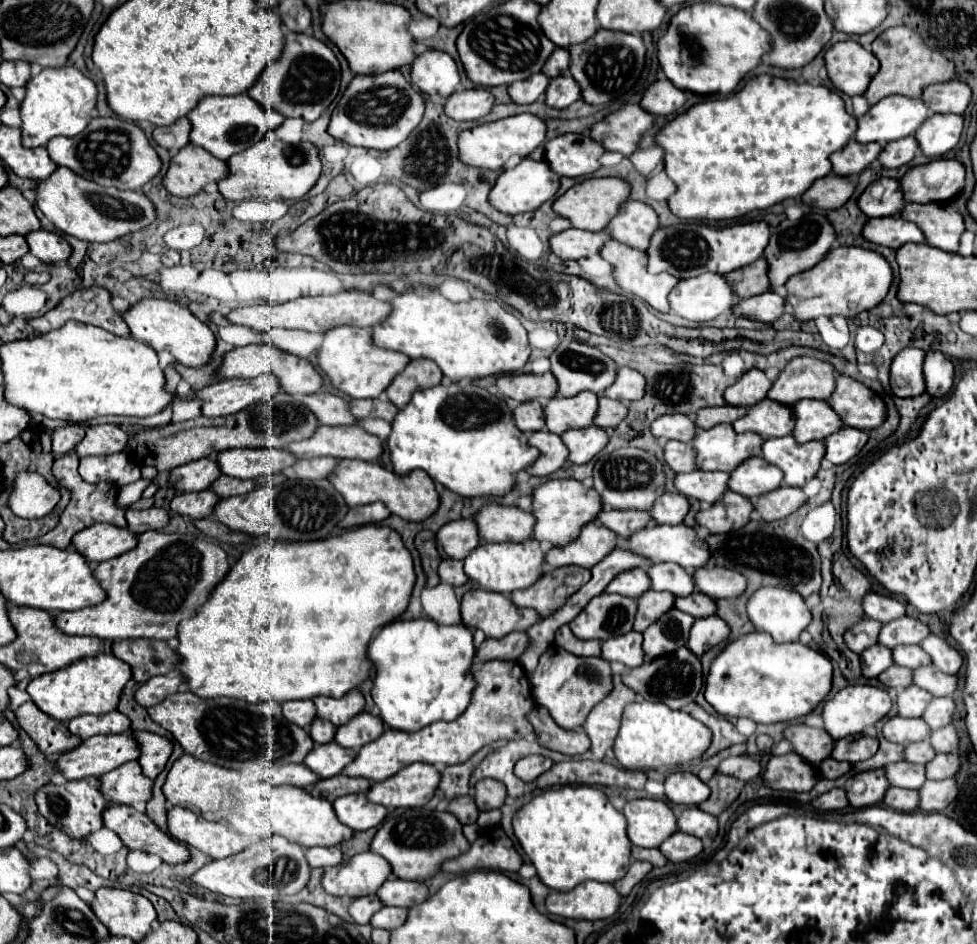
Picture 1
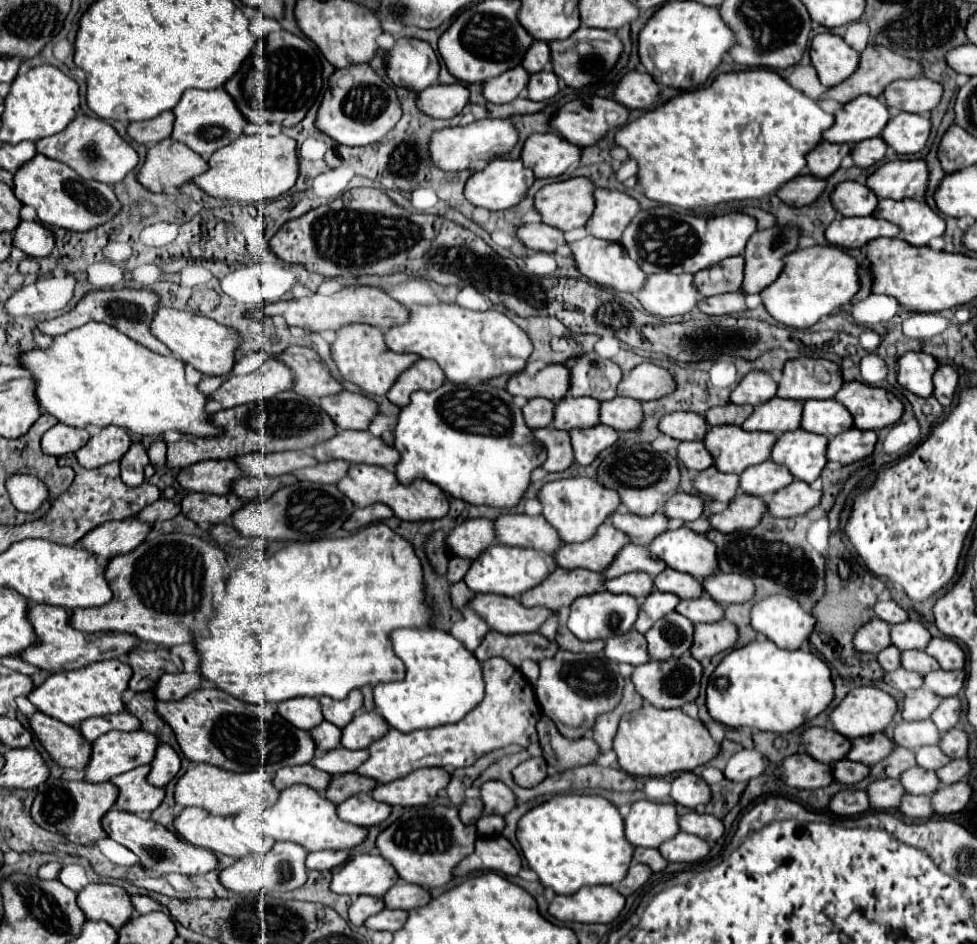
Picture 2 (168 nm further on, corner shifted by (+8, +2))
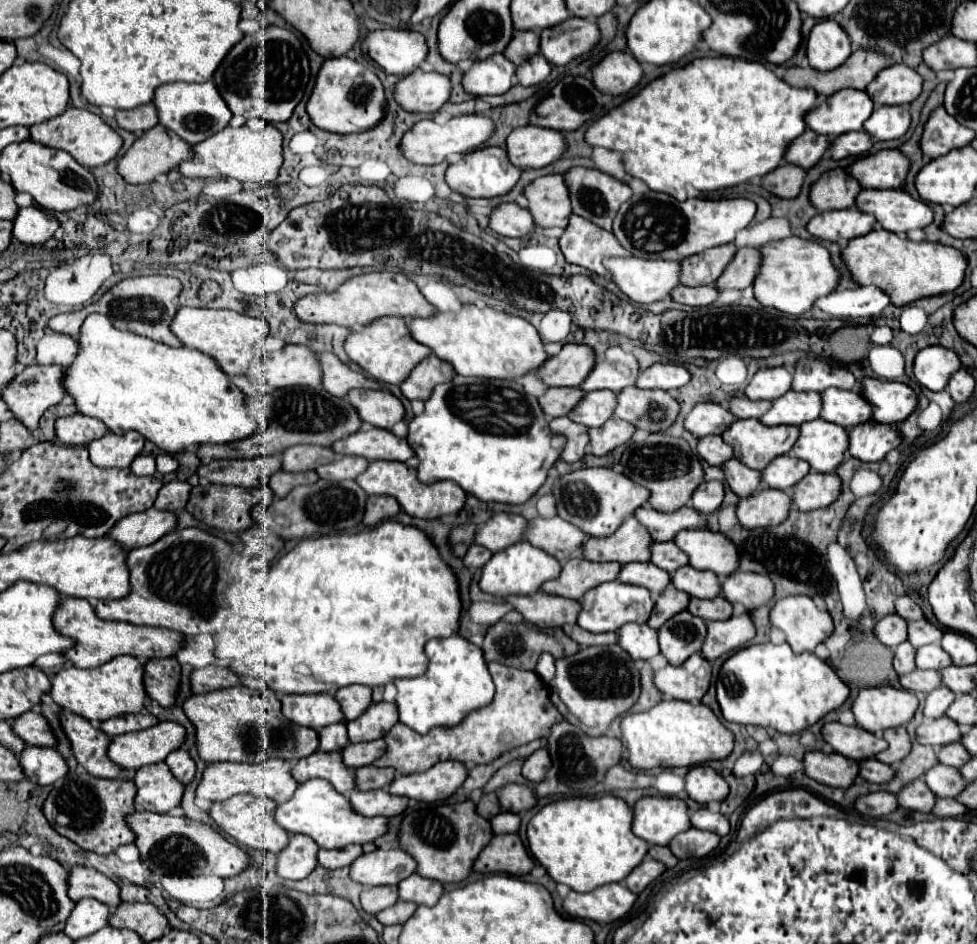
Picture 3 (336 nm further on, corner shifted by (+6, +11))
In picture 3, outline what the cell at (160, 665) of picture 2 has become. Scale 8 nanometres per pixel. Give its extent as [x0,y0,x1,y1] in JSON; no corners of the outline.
[145,658,181,708]

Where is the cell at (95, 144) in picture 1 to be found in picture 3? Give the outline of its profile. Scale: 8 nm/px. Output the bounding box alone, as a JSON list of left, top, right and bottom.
[29,106,123,168]

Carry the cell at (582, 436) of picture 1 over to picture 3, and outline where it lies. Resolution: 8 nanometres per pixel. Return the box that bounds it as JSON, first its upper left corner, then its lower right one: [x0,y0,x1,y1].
[589,418,635,456]

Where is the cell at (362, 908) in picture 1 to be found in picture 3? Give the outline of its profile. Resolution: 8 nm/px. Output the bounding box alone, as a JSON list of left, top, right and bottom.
[361,886,399,914]

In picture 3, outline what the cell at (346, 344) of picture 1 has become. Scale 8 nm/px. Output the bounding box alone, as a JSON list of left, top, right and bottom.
[345,316,431,384]

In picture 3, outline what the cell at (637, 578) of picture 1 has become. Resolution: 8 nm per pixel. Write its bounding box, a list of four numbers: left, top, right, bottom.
[619,562,671,596]

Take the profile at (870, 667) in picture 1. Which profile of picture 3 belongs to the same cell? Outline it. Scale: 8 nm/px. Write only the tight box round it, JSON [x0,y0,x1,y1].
[895,642,915,674]

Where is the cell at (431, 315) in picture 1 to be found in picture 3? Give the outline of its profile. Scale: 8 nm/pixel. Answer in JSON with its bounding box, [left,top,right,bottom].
[409,304,547,380]

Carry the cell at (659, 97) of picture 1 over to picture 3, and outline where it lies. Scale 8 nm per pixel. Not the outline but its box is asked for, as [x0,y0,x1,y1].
[591,52,643,96]

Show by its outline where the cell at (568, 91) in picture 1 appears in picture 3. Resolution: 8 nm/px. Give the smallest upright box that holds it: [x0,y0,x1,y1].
[515,54,551,86]

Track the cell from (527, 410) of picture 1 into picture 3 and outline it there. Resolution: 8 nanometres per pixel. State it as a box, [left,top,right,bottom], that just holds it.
[539,388,585,420]

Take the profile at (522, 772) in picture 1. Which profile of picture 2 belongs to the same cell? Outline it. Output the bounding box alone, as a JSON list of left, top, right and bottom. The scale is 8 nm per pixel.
[513,757,547,787]

